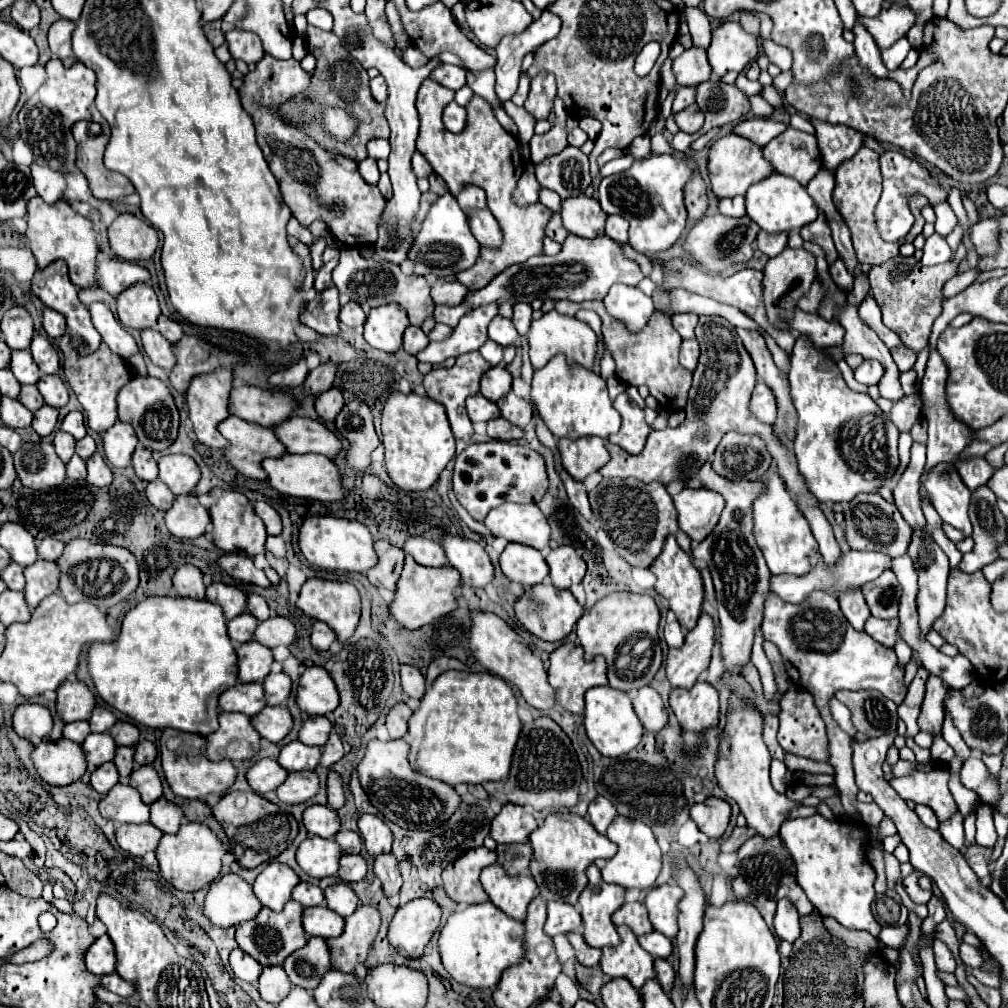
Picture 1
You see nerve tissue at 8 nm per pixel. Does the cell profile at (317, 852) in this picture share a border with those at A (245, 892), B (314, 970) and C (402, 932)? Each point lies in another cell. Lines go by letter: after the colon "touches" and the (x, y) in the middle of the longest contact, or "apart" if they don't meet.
A: apart
B: apart
C: apart

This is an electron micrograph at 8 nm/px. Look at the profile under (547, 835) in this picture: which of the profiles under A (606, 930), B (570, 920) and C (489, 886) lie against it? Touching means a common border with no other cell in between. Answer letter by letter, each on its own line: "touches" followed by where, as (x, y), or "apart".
A: touches (586, 884)
B: touches (561, 901)
C: touches (535, 882)

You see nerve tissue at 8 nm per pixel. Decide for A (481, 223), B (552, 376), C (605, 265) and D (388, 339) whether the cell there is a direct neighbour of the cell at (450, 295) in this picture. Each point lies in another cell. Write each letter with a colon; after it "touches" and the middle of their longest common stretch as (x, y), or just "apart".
A: apart
B: apart
C: touches (453, 305)
D: apart

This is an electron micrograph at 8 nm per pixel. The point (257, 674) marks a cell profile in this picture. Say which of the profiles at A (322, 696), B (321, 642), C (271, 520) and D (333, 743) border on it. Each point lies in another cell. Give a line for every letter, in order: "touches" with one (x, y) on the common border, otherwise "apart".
A: apart
B: apart
C: apart
D: apart

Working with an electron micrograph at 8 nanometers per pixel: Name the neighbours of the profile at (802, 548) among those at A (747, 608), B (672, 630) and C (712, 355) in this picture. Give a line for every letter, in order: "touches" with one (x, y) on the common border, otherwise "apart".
A: touches (751, 529)
B: apart
C: touches (799, 509)

